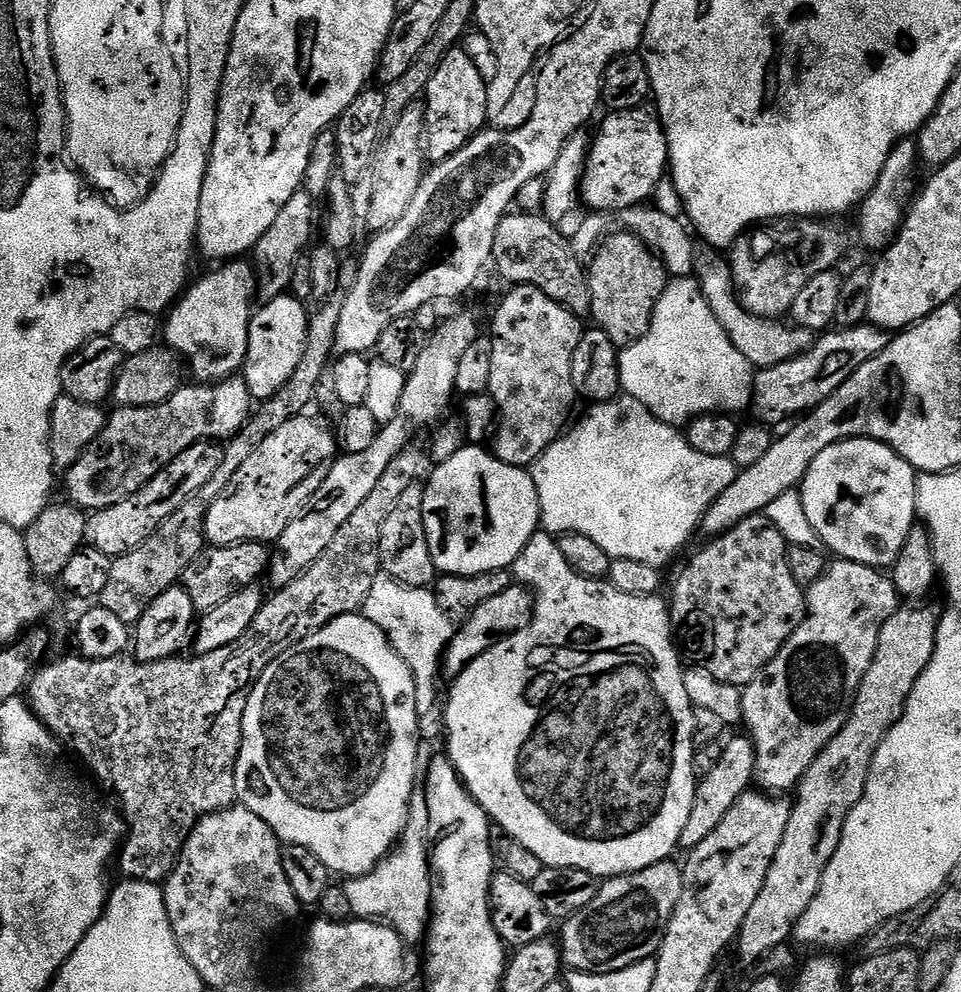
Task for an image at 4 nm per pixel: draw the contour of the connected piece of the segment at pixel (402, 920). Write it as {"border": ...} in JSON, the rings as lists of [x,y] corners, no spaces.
{"border":[[[405,835],[396,847],[384,857],[380,863],[375,864],[366,874],[353,876],[347,881],[344,896],[352,907],[351,915],[362,920],[383,922],[393,928],[399,936],[409,942],[425,935],[430,923],[430,909],[432,907],[432,877],[430,875],[430,852],[416,836]]]}

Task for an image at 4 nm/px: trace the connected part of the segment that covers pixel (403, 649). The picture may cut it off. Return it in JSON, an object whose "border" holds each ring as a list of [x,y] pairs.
{"border":[[[384,574],[377,575],[374,586],[364,600],[362,614],[382,630],[392,648],[406,661],[415,679],[416,715],[424,720],[436,704],[435,680],[440,674],[443,651],[455,632],[453,621],[441,614],[429,589],[406,588]]]}

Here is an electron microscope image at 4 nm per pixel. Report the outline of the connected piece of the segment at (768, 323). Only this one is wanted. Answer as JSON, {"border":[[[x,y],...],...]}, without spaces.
{"border":[[[704,250],[695,257],[695,275],[698,277],[701,292],[709,303],[710,310],[717,316],[718,322],[729,335],[730,342],[738,348],[739,353],[747,358],[753,369],[759,370],[778,366],[790,358],[800,356],[814,343],[814,334],[805,328],[798,328],[788,322],[781,322],[776,318],[751,316],[736,297],[732,287],[732,271],[728,268],[727,259],[720,260],[715,251]]]}

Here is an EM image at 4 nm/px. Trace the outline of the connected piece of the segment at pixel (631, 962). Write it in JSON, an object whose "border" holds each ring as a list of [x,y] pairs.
{"border":[[[667,859],[646,870],[605,879],[594,902],[563,921],[558,935],[563,963],[572,972],[610,974],[653,959],[684,889],[681,865],[672,863]]]}

